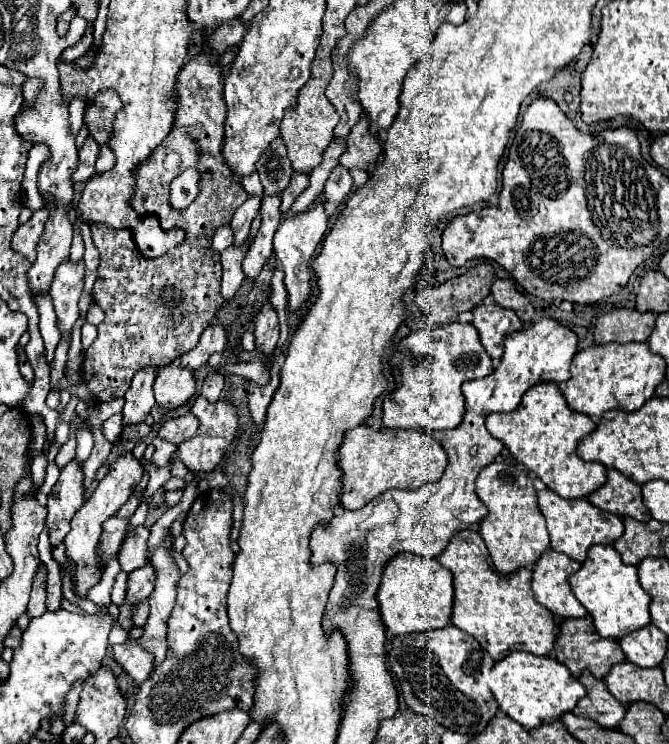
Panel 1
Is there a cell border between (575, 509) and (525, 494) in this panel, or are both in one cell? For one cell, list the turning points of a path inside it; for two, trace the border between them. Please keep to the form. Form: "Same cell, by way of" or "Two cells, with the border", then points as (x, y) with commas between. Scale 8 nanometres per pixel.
Two cells, with the border (538, 493), (539, 508), (541, 509), (543, 516), (545, 517), (547, 530), (551, 539), (550, 549)

